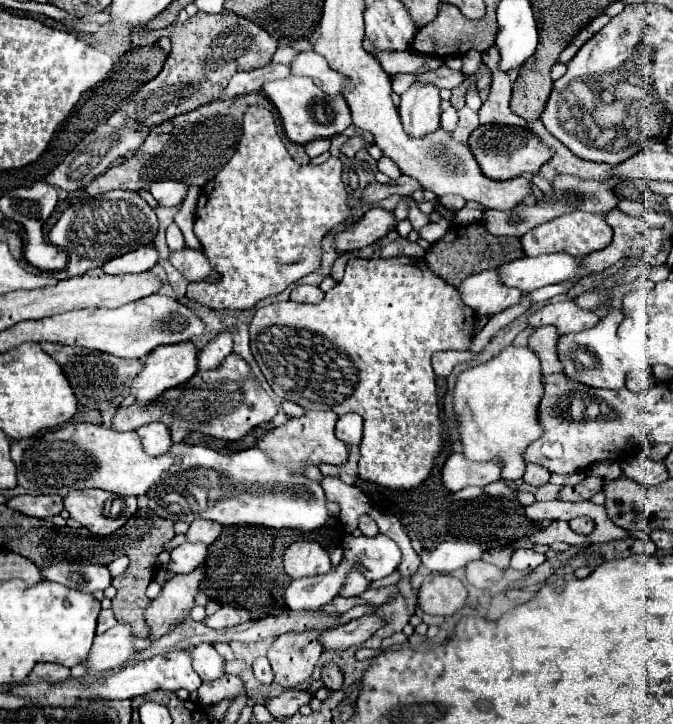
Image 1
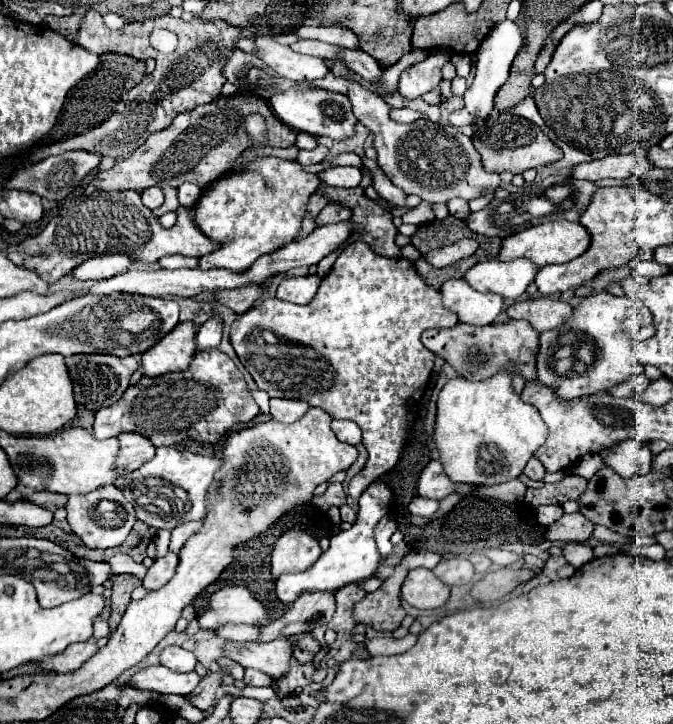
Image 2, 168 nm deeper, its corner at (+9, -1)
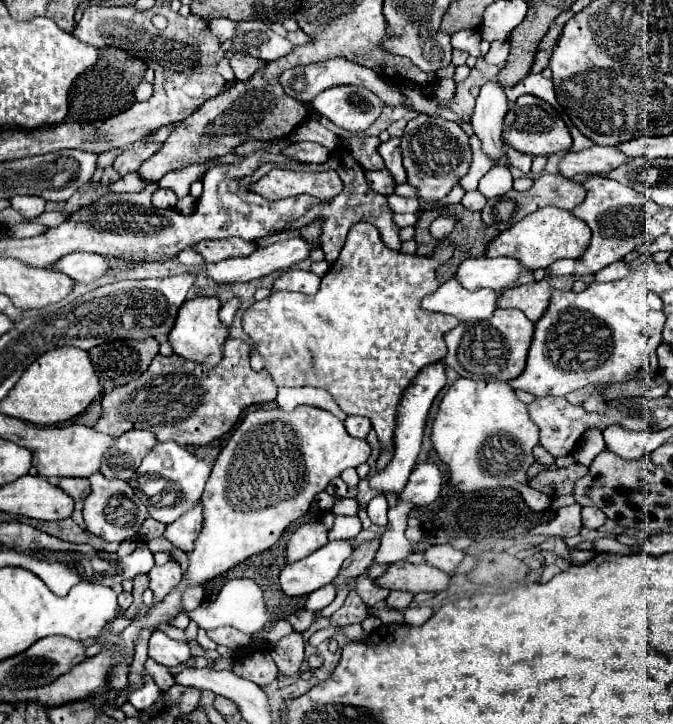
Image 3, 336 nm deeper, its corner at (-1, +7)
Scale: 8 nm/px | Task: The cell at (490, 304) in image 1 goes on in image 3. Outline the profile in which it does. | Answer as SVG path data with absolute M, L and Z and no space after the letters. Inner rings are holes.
M451 278L445 284L441 284L435 292L427 294L419 302L419 306L421 310L431 314L455 316L461 322L479 322L489 320L493 316L493 310L497 308L495 300L497 300L495 290L483 288L467 292L455 278Z

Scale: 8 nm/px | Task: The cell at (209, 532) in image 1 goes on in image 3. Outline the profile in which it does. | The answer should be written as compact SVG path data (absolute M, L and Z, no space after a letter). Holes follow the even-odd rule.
M195 504L179 520L175 520L171 526L167 526L163 536L175 548L179 548L183 552L191 552L193 550L193 542L197 540L201 528L203 528L203 506Z

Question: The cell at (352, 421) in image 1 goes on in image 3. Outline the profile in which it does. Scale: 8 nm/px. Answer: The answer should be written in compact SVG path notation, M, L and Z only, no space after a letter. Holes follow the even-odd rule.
M349 416L345 420L345 428L355 438L367 438L367 434L371 430L371 422L365 416Z

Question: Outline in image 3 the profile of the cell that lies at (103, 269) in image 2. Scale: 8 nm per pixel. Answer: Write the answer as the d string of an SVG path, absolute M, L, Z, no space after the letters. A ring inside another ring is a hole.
M83 252L63 256L57 260L55 266L51 266L51 270L63 272L65 276L73 278L75 282L83 282L83 284L89 284L101 278L107 272L107 268L109 268L109 262L105 256L83 254Z

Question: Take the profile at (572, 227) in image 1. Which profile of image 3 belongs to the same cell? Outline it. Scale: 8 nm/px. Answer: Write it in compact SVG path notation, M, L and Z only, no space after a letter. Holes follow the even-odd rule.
M547 206L525 216L523 220L503 230L499 236L495 236L495 240L491 240L485 254L487 258L509 256L519 260L523 268L537 270L537 268L547 268L561 258L579 258L585 252L589 240L591 240L591 232L583 220L579 220L577 216L571 216L571 212L567 210Z

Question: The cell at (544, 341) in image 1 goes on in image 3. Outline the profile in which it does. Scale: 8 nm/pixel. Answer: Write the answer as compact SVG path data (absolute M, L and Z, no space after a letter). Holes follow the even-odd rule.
M497 308L491 320L483 322L459 322L457 328L447 332L447 356L445 364L451 366L461 378L473 380L513 380L525 368L529 344L533 338L533 322L519 310Z

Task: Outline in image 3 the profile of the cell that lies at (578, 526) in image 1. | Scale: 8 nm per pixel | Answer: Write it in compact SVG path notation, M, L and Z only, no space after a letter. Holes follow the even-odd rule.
M583 508L581 518L583 518L583 526L591 528L591 530L601 528L605 524L605 520L607 520L607 516L599 508Z

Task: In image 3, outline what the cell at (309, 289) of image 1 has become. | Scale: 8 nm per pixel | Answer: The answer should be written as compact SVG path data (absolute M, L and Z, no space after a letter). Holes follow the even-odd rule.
M287 270L275 280L273 290L291 290L291 292L301 292L301 294L315 294L319 290L319 282L321 282L321 278L313 272Z

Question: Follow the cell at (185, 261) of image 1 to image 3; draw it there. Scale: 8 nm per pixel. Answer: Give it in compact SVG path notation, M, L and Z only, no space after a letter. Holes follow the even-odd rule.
M187 248L187 250L179 252L177 260L179 260L181 264L187 264L187 266L197 266L197 264L203 264L203 256L199 256L193 248Z

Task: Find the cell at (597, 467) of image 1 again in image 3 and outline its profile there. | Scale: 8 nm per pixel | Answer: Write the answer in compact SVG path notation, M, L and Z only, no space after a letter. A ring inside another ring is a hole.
M587 430L581 438L581 444L579 448L573 452L573 458L575 462L581 462L583 466L589 466L593 462L593 458L605 450L605 442L603 442L603 436L599 430Z

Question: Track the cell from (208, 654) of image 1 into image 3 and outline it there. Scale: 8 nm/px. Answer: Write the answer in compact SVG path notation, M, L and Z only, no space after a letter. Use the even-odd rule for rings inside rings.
M157 630L149 638L149 656L157 664L163 664L163 666L171 668L171 666L177 666L177 664L185 664L191 658L191 652L189 652L187 642L171 640L167 634Z

